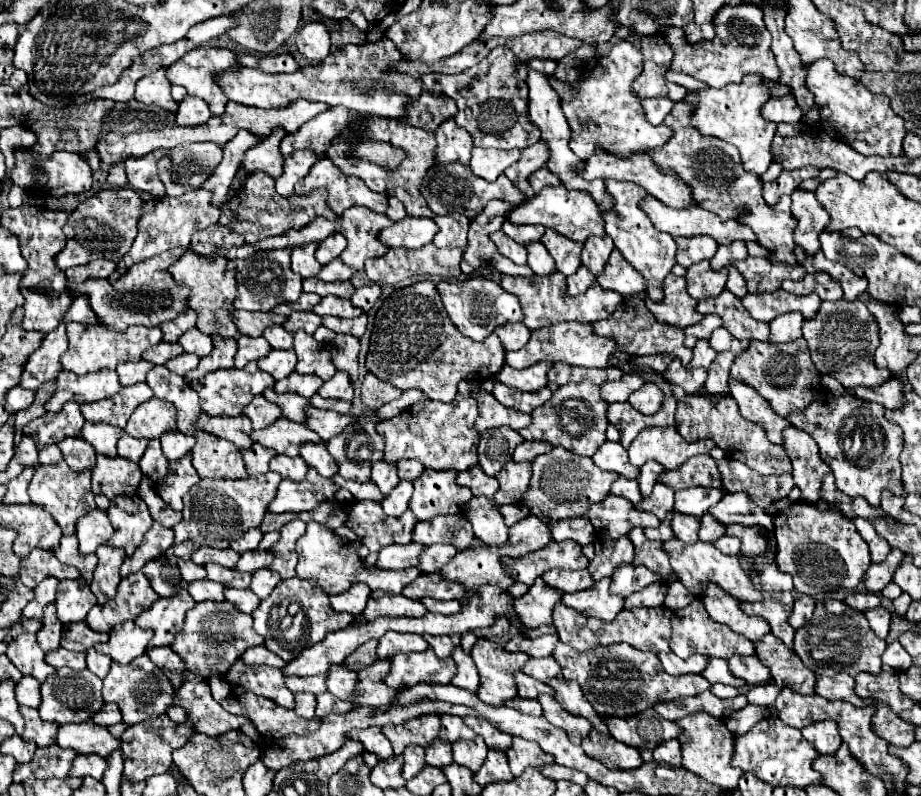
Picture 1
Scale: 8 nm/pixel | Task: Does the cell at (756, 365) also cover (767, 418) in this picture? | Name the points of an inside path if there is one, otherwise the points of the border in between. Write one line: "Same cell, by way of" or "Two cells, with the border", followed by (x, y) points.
Two cells, with the border (730, 377), (736, 378), (741, 382), (745, 382), (746, 385), (755, 388), (781, 418), (787, 419)

